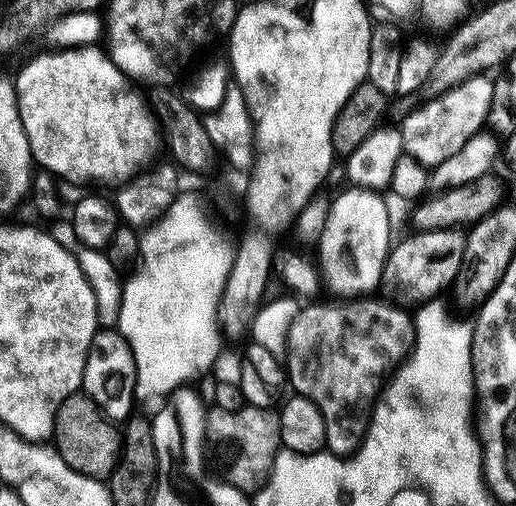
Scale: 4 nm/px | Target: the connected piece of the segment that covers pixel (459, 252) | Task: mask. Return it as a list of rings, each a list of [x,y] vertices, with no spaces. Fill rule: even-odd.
[[[460,228],[411,235],[406,240],[397,239],[393,243],[392,251],[388,253],[388,261],[384,267],[382,284],[385,289],[388,287],[389,297],[405,305],[420,306],[429,300],[437,299],[441,295],[440,291],[452,279],[455,281],[461,275],[466,263],[465,250],[468,237]]]

